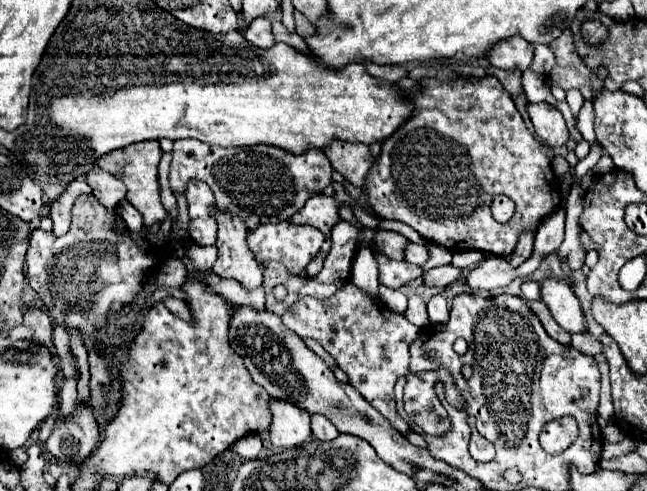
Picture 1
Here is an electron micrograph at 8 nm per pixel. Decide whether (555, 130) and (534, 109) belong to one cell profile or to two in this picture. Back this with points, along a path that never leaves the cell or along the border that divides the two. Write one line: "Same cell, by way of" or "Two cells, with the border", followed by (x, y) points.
Same cell, by way of (546, 121)

